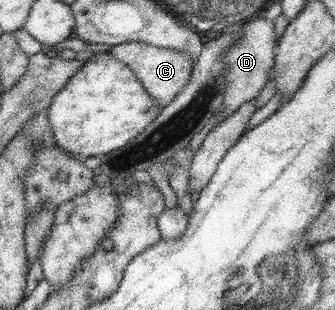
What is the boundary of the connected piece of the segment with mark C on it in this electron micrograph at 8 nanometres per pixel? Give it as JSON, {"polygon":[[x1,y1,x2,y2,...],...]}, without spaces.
{"polygon":[[128,41,113,45,110,48,110,55,116,61,126,65,127,69,138,79,140,85,144,87,144,91,150,95,150,99,160,108,170,103,178,90,186,85,194,65,194,61,190,59,190,55,186,51,174,51,174,49,146,45,142,41]]}

